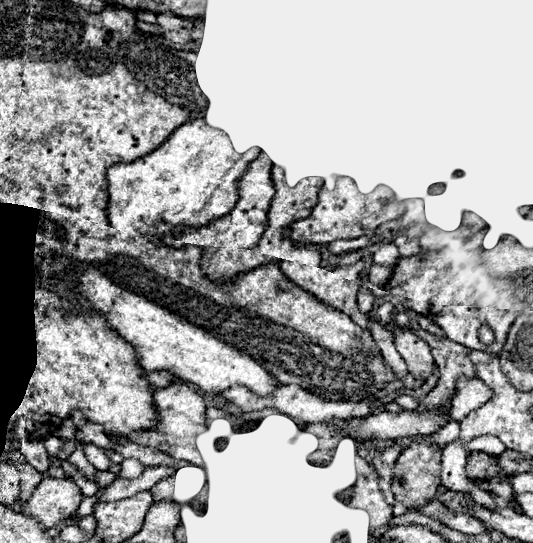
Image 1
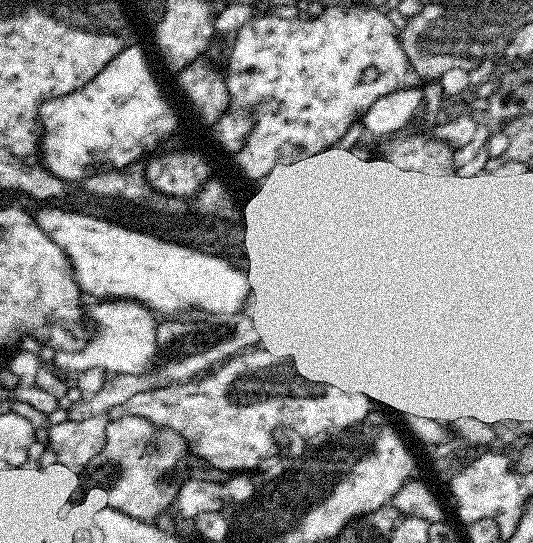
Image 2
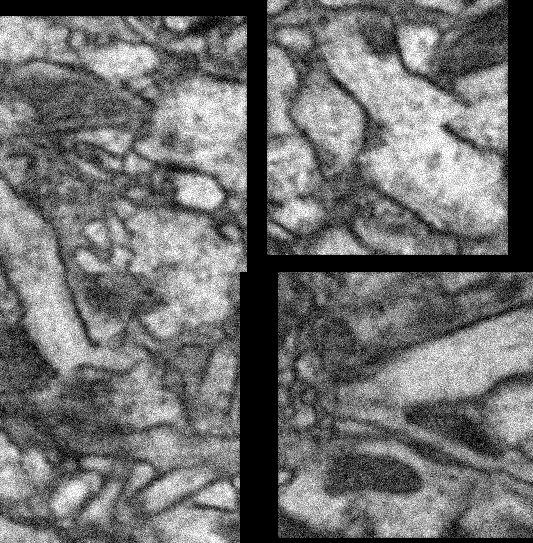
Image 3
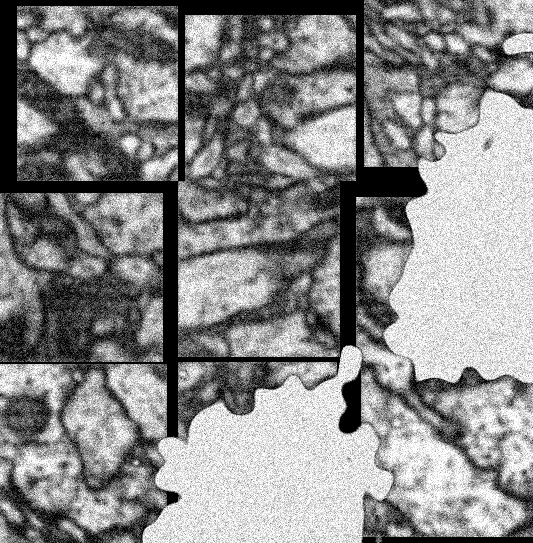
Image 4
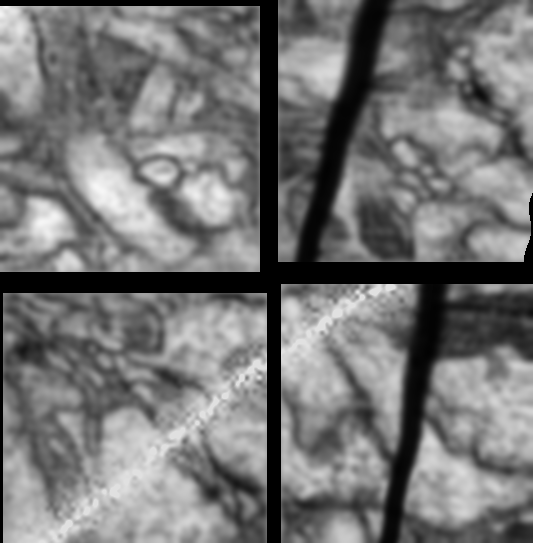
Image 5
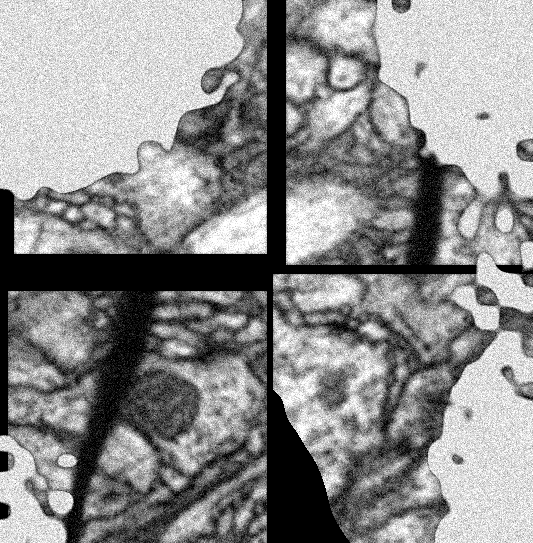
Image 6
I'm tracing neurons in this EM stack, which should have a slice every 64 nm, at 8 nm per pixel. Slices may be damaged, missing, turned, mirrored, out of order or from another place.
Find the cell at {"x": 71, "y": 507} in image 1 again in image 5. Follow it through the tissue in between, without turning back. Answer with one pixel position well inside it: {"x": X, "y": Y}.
{"x": 514, "y": 248}

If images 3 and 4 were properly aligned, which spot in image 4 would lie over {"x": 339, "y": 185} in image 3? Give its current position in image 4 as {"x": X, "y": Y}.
{"x": 134, "y": 486}

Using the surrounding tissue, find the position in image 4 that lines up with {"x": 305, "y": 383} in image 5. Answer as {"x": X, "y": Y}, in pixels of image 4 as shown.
{"x": 87, "y": 420}

